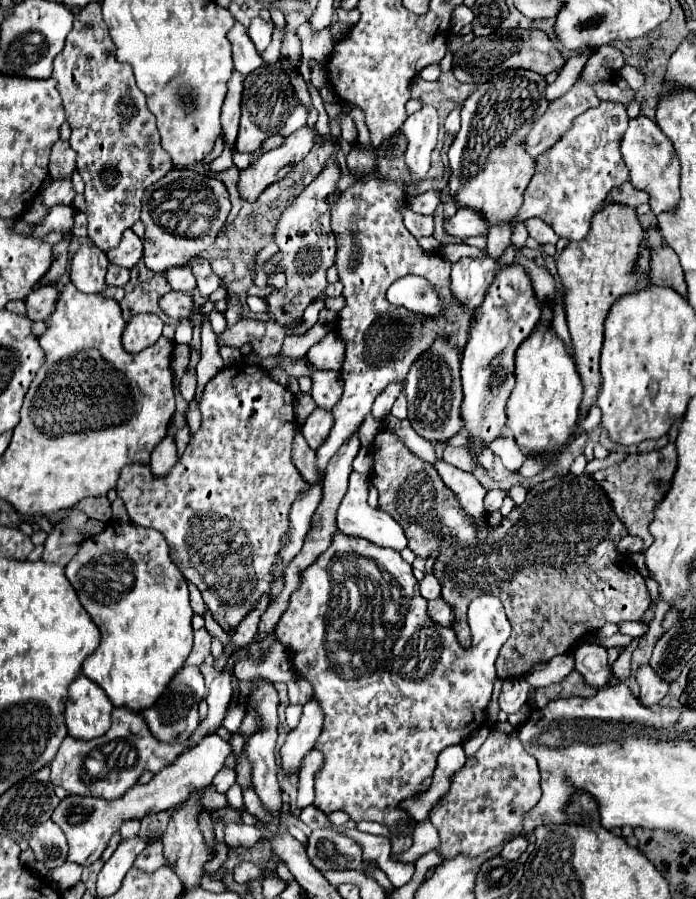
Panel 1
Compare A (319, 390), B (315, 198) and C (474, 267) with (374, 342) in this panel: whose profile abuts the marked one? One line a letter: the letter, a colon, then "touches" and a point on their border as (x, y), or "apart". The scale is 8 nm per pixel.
A: touches (342, 391)
B: touches (331, 227)
C: touches (455, 299)

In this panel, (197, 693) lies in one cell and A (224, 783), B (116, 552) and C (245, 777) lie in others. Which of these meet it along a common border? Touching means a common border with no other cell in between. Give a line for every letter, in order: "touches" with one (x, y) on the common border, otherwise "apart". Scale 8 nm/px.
A: apart
B: touches (163, 691)
C: apart

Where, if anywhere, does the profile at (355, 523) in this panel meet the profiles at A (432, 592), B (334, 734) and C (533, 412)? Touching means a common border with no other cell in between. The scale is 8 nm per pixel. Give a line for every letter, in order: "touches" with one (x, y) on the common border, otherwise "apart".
A: apart
B: touches (368, 540)
C: apart

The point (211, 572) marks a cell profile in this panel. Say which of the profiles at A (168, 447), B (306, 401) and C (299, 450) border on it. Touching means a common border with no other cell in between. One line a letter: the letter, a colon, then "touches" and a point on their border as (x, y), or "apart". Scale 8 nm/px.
A: touches (166, 472)
B: touches (294, 412)
C: touches (293, 461)

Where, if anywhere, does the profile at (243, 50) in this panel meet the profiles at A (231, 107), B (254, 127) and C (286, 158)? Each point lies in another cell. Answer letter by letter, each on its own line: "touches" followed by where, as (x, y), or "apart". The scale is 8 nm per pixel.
A: touches (239, 72)
B: touches (254, 70)
C: apart

